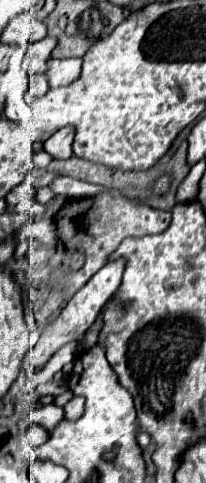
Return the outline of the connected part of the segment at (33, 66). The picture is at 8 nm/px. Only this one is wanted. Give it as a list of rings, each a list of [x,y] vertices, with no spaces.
[[[46,36],[38,42],[32,42],[28,46],[28,52],[26,52],[26,58],[24,58],[24,72],[28,76],[34,76],[34,74],[44,74],[48,70],[48,62],[50,62],[50,54],[52,50],[56,48],[56,38],[52,36]]]

